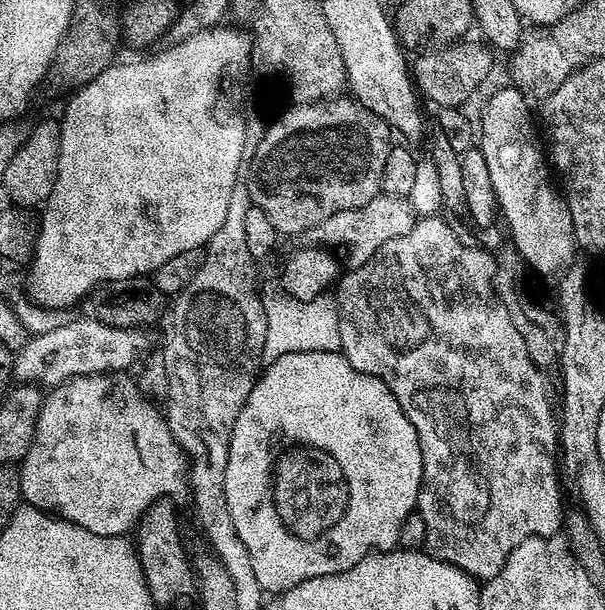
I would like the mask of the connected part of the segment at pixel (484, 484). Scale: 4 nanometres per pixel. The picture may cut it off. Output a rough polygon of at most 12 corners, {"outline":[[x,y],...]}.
{"outline":[[440,216],[334,286],[473,580],[565,521],[545,371]]}

